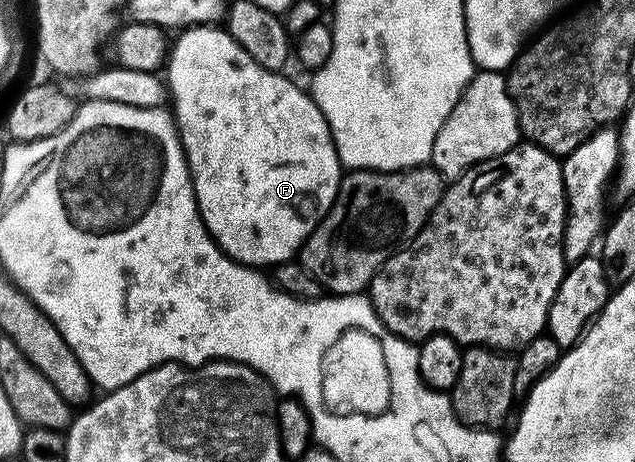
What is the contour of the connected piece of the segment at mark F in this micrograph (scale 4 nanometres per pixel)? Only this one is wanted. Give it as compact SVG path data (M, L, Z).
M222 26L189 27L180 35L183 36L176 43L174 40L169 51L169 58L165 63L165 72L167 71L165 83L169 88L170 98L171 95L175 98L173 118L179 128L179 139L183 143L183 155L187 159L187 168L191 170L191 183L195 186L195 199L199 202L199 213L203 217L203 224L211 232L211 238L238 263L246 263L247 266L256 269L271 269L278 264L290 263L302 251L307 238L315 232L320 221L335 204L335 198L339 192L341 164L329 125L319 106L304 88L302 91L297 84L290 83L285 77L286 74L270 71L257 65L257 61L253 61L253 57L249 57L249 53L245 53L245 49L241 49L239 42Z

